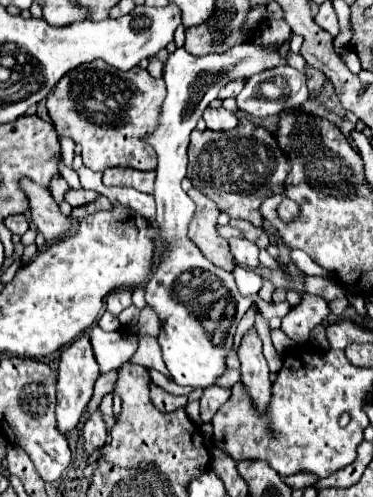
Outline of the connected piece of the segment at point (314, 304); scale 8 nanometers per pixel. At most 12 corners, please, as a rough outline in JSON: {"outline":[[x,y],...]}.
{"outline":[[320,296],[302,302],[282,318],[282,330],[302,344],[330,314]]}

